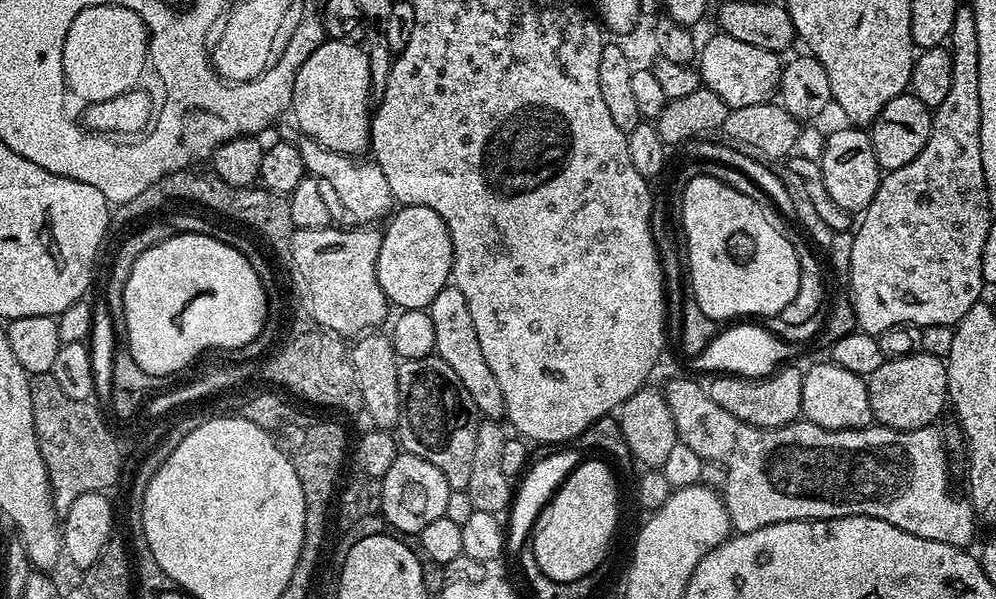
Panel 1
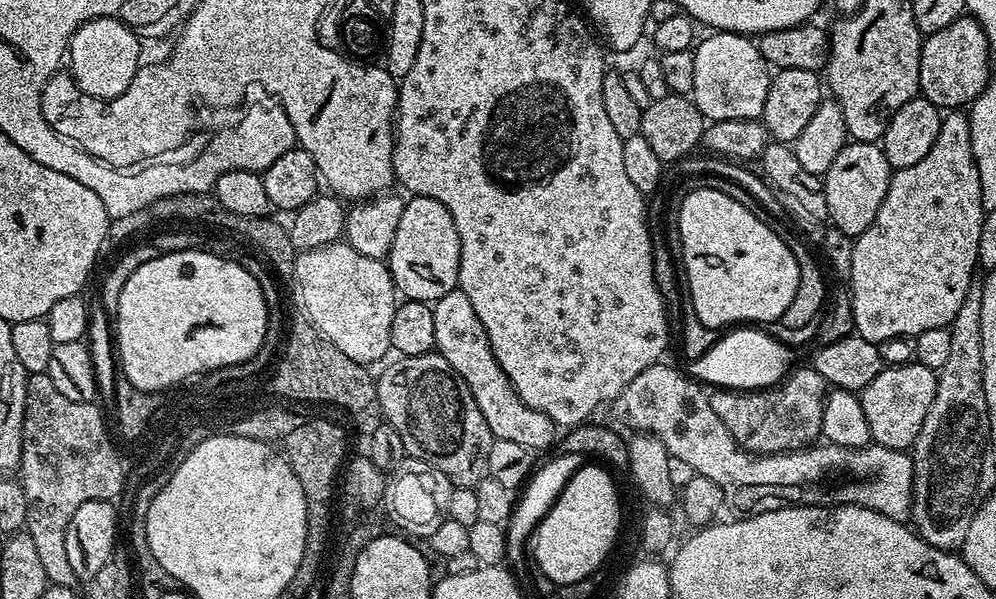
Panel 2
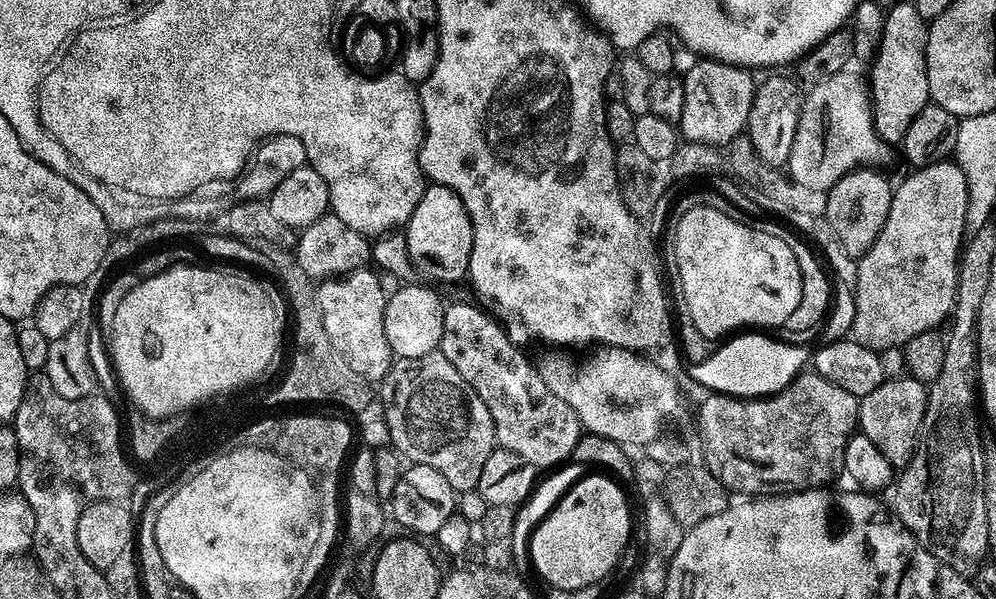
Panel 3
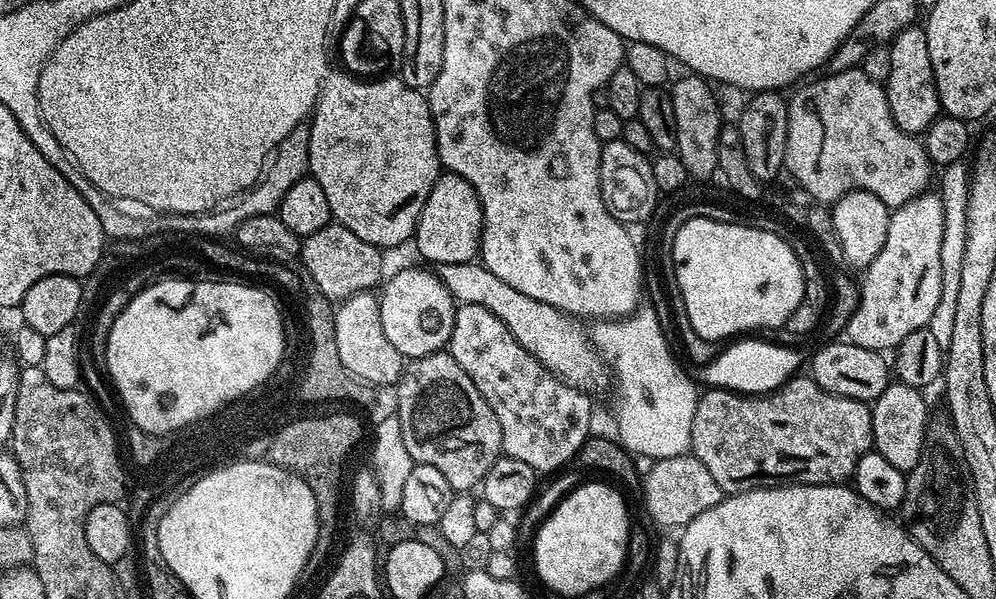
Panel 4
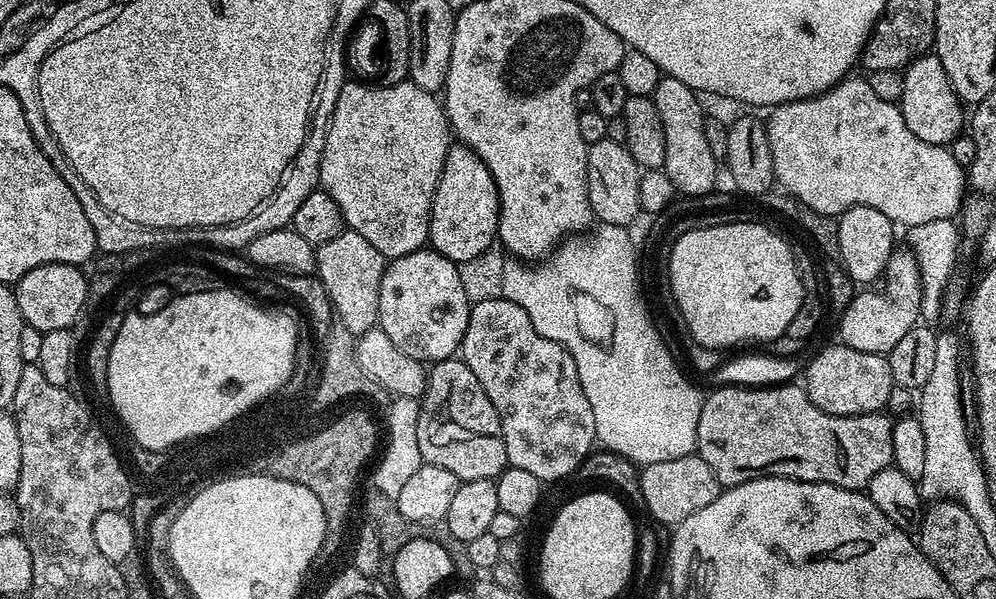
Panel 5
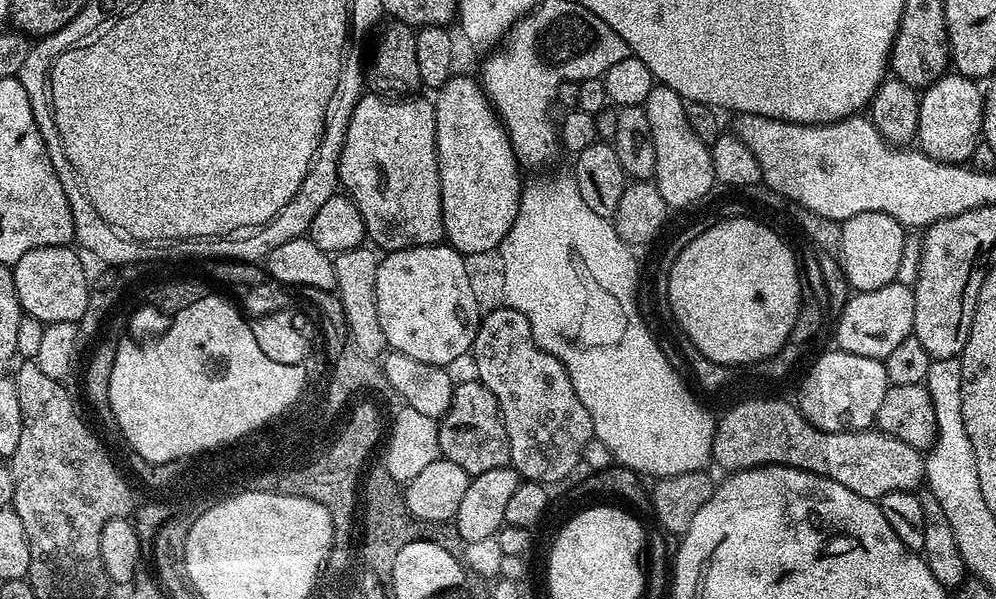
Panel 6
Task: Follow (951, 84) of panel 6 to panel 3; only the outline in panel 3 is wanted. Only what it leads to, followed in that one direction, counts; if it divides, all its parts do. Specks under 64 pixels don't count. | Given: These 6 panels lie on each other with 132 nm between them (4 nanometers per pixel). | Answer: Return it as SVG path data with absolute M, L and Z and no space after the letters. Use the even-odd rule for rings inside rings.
M915 3L896 4L887 9L880 45L870 61L870 95L872 97L872 117L876 123L876 133L889 145L901 143L910 130L910 122L930 102L928 79L926 78L926 42L929 21L918 14Z

